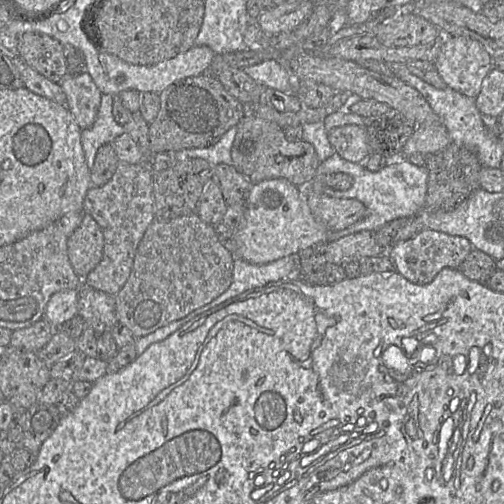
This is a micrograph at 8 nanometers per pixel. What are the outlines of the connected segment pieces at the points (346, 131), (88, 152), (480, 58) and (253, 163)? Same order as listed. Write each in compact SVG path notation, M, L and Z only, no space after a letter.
M351 124L333 128L328 132L328 139L336 153L343 159L363 163L369 157L363 127Z
M102 94L93 125L81 131L81 145L89 171L93 167L98 148L110 144L115 138L126 132L125 127L116 123L113 118L112 104L114 97L117 96Z
M447 36L434 64L448 87L476 99L484 78L493 68L493 54L477 40L465 36Z
M247 114L236 126L236 135L231 148L231 165L252 185L271 179L286 179L298 187L311 184L320 161L310 143L303 140L288 142L284 129L276 123L254 114Z

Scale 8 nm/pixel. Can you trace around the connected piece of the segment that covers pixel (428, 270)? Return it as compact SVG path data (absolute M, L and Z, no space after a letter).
M424 229L411 239L395 244L388 251L388 256L394 264L395 271L408 281L417 285L426 285L432 282L444 268L458 269L472 250L472 244L465 237Z

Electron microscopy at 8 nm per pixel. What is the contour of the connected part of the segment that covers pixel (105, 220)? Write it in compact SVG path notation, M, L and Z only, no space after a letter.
M119 161L106 184L101 187L90 186L83 201L83 214L90 215L96 221L104 239L102 258L83 283L115 296L129 278L137 247L154 221L153 173L146 164Z

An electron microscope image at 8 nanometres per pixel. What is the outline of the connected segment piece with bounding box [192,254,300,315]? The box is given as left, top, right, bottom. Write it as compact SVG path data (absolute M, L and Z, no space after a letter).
M289 255L264 265L254 265L242 259L235 259L233 264L232 283L229 288L210 303L194 310L194 315L219 306L248 291L259 289L268 284L291 277L300 269L300 255Z

